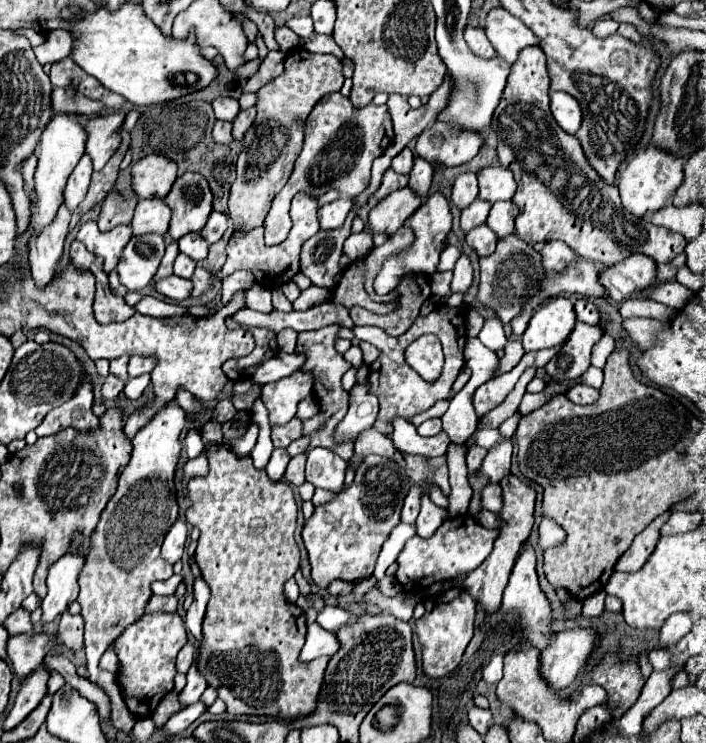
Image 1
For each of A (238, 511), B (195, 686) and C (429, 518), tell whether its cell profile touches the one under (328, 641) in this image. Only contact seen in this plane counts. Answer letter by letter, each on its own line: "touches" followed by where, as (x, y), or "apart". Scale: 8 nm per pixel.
A: touches (302, 647)
B: apart
C: apart

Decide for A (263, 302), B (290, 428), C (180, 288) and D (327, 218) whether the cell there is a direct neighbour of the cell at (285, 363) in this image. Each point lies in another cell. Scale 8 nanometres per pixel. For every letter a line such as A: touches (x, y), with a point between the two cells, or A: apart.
A: apart
B: apart
C: apart
D: apart

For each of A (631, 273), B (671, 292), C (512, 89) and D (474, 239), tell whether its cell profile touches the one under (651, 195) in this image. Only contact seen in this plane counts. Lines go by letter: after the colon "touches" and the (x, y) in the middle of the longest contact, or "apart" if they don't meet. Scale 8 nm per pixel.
A: apart
B: apart
C: touches (623, 206)
D: apart

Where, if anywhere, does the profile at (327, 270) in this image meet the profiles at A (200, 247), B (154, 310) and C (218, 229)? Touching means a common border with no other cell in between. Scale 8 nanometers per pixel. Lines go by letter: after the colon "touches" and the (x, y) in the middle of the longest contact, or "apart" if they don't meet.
A: apart
B: apart
C: apart

